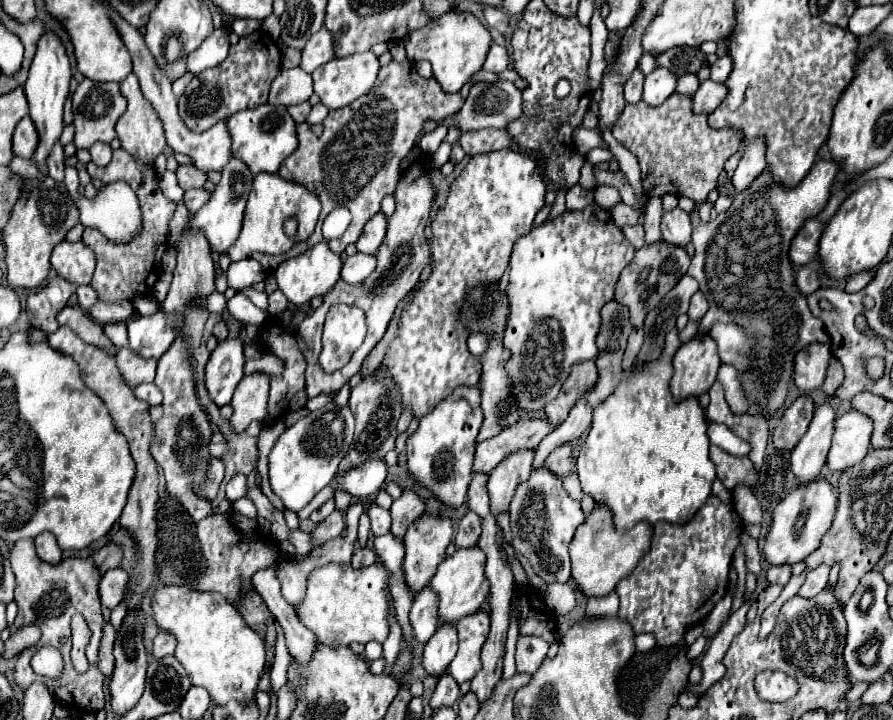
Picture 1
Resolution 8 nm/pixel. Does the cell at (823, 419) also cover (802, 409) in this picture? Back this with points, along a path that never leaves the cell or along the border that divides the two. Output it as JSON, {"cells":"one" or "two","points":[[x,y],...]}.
{"cells":"two","points":[[791,451],[807,432],[817,404]]}

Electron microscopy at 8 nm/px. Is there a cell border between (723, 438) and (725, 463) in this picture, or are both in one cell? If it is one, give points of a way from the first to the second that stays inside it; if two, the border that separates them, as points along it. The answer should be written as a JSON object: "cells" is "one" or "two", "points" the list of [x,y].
{"cells":"two","points":[[711,445],[718,446],[718,448],[722,448],[722,450],[725,450],[726,452],[729,452],[730,454],[739,457],[748,457]]}

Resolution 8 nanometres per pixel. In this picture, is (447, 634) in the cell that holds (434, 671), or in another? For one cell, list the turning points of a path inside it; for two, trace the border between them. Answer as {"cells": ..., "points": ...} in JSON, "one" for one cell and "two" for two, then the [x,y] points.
{"cells":"one","points":[[439,665]]}

